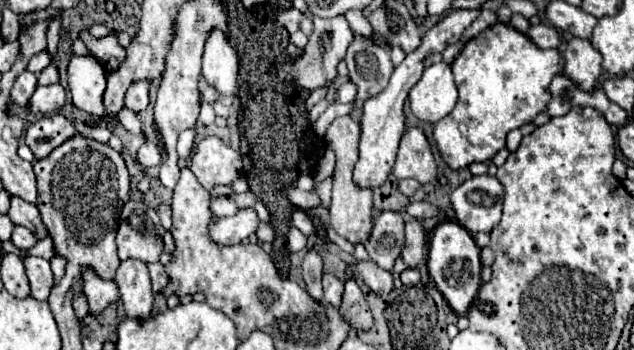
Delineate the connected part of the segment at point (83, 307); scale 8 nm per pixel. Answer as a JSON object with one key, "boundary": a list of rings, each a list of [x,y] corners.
{"boundary":[[[78,292],[74,294],[74,300],[72,300],[72,306],[74,306],[74,312],[78,318],[84,318],[88,314],[88,300],[84,296],[84,292]]]}

